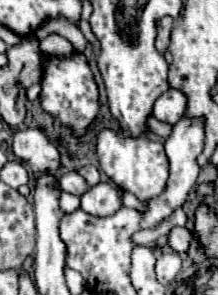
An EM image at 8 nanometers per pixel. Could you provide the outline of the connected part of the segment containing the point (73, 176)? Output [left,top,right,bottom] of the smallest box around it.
[58,172,88,196]

